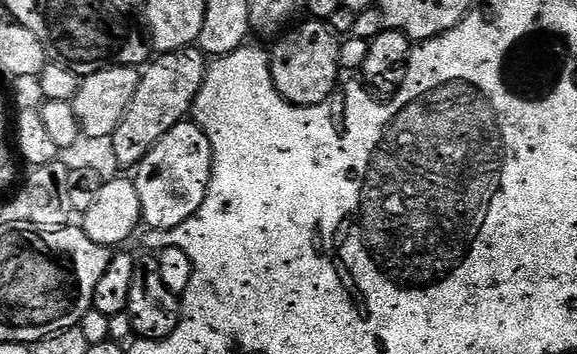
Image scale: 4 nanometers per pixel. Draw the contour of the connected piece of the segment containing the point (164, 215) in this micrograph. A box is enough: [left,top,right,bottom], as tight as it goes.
[132,121,213,231]

